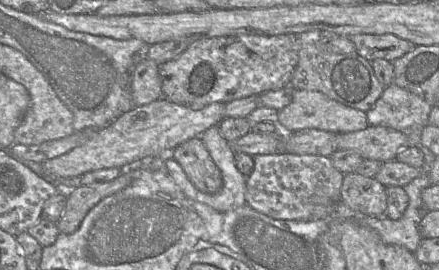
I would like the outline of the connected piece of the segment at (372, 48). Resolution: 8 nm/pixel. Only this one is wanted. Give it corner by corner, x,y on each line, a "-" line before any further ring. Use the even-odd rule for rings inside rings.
357,34
347,37
355,44
356,53
369,61
382,58
393,63
415,47
410,41
393,34

